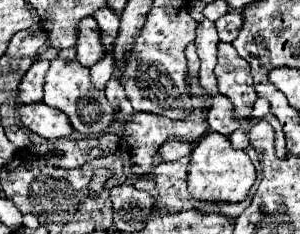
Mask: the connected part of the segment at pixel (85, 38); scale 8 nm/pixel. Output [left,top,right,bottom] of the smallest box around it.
[75,18,105,68]

